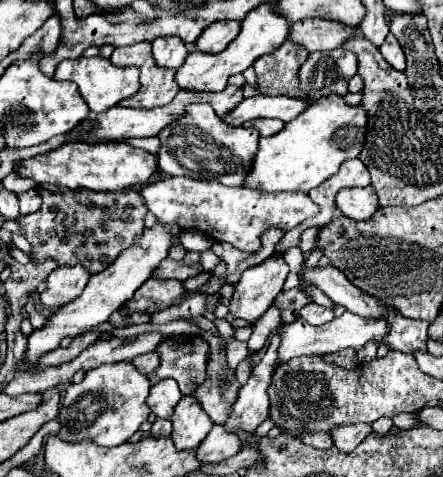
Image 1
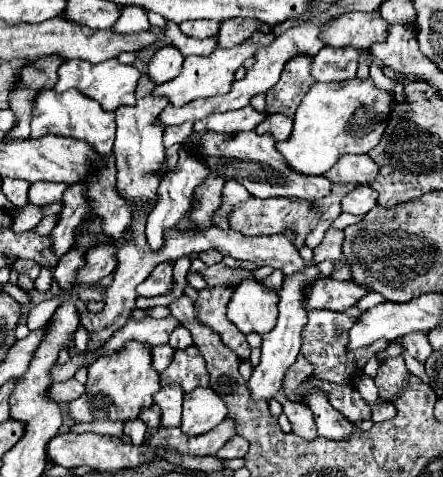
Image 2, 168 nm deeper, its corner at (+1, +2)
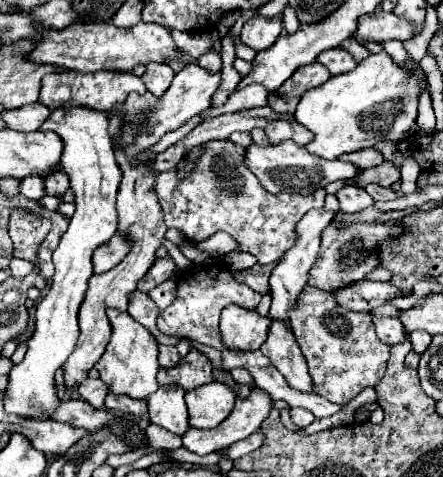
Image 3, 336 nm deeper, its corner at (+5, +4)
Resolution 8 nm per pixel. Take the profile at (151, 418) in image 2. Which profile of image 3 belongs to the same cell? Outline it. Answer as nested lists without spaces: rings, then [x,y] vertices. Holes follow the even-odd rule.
[[[108,393],[106,395],[106,401],[104,401],[104,407],[108,411],[122,411],[122,413],[128,413],[128,415],[134,415],[134,417],[142,417],[146,413],[146,401],[138,401],[138,399],[132,399],[128,395],[114,395],[114,393]]]

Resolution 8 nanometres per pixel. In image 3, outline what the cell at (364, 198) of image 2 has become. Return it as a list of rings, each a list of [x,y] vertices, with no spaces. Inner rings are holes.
[[[342,187],[336,191],[336,197],[340,201],[342,213],[358,213],[370,205],[374,205],[374,199],[362,189],[362,187]]]

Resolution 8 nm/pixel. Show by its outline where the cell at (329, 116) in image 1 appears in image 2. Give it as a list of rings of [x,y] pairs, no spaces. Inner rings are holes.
[[[344,81],[344,83],[314,83],[312,89],[302,99],[300,107],[294,115],[294,129],[286,141],[278,141],[276,149],[282,153],[286,165],[302,175],[324,175],[328,169],[336,165],[336,161],[346,153],[368,153],[380,141],[380,133],[384,133],[386,117],[390,109],[390,95],[374,87],[368,81]]]

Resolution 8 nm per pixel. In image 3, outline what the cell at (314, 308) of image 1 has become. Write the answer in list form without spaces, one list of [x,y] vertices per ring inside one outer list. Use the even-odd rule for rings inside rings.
[[[306,286],[298,297],[296,307],[288,313],[290,327],[306,357],[312,389],[316,395],[326,397],[330,403],[348,403],[362,389],[376,387],[386,373],[390,345],[382,343],[372,327],[368,313],[342,309],[334,297],[312,286]]]

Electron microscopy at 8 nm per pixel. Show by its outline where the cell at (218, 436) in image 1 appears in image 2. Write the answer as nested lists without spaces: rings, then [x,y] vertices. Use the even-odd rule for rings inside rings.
[[[234,435],[226,445],[224,449],[220,449],[216,455],[220,459],[234,459],[234,457],[244,457],[248,451],[248,441],[242,439],[240,435]]]

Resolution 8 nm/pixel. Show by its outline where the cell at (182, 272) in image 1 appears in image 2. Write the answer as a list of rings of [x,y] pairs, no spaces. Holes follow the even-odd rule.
[[[194,259],[192,265],[190,265],[190,273],[200,273],[202,279],[208,283],[208,285],[226,285],[226,283],[232,283],[236,285],[238,281],[242,281],[244,277],[252,277],[248,271],[244,269],[230,269],[222,263],[216,263],[212,267],[204,265],[200,259]]]

